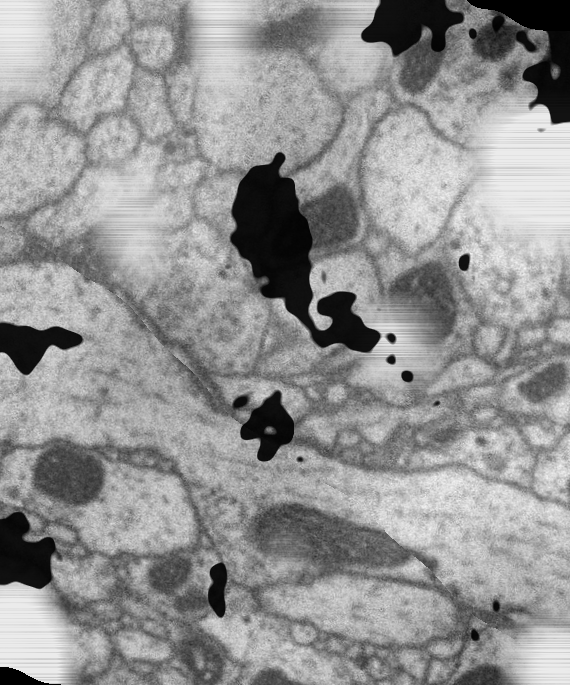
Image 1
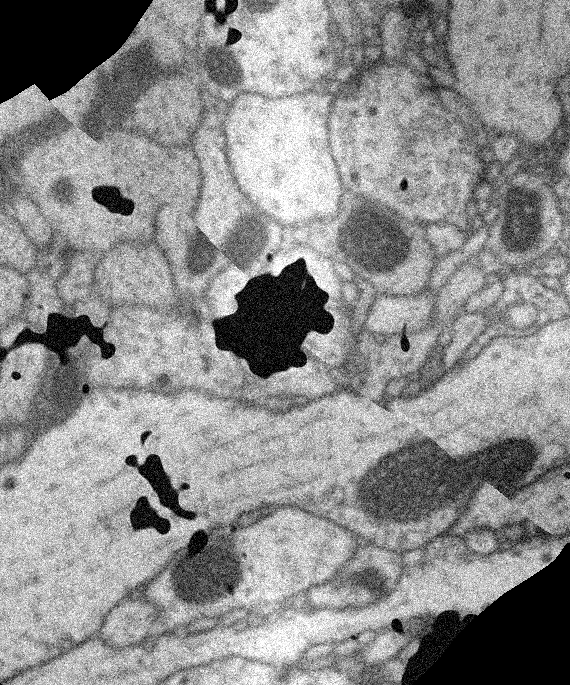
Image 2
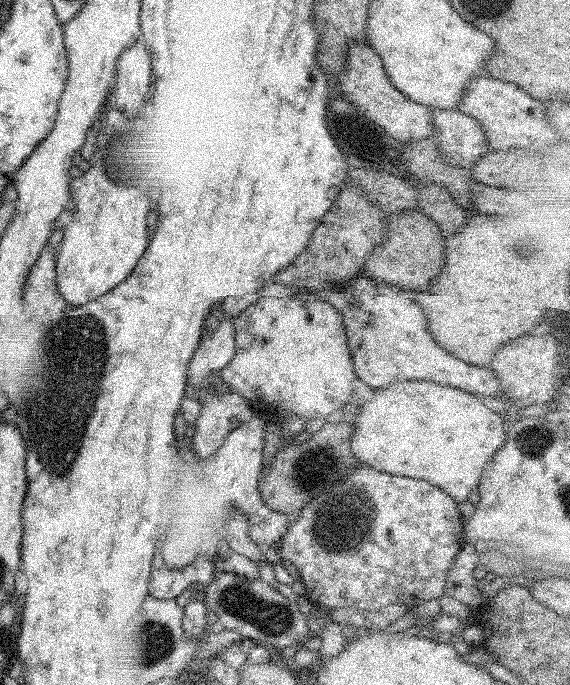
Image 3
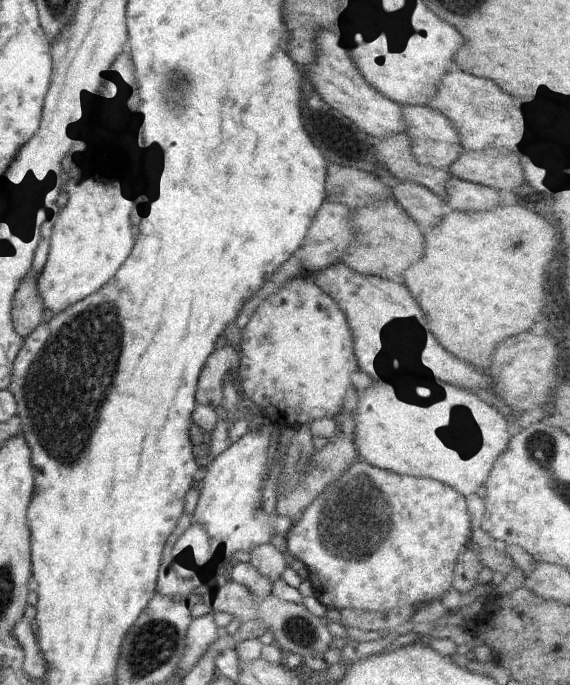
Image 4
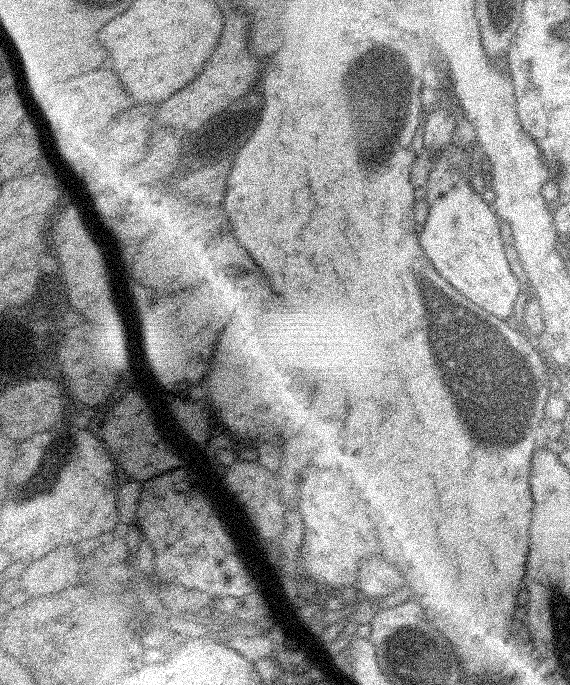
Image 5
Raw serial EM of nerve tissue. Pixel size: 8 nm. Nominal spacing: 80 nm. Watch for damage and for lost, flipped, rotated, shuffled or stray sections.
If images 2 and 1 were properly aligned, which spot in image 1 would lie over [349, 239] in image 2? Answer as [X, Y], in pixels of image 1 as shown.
[407, 295]

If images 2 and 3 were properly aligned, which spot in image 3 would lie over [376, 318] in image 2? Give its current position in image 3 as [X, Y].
[256, 427]

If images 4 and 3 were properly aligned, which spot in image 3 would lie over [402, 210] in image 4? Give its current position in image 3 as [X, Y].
[415, 211]

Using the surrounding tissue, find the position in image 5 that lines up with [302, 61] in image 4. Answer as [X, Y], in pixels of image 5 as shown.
[247, 62]

